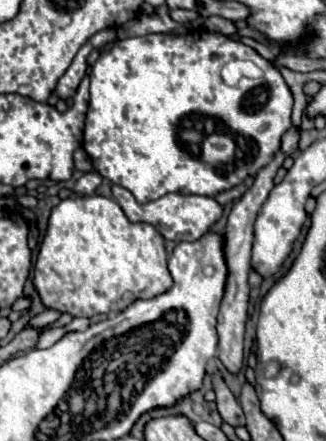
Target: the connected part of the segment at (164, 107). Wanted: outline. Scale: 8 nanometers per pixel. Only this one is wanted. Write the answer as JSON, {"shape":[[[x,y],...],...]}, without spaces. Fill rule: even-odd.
{"shape":[[[197,29],[185,35],[151,33],[115,41],[111,49],[101,51],[89,79],[91,99],[85,117],[83,149],[99,175],[129,189],[139,203],[159,199],[165,193],[215,197],[227,191],[267,165],[281,145],[281,135],[291,127],[293,93],[281,73],[255,49],[223,33]],[[231,59],[249,59],[265,75],[255,81],[243,79],[239,85],[229,87],[221,81],[221,67]]]}

